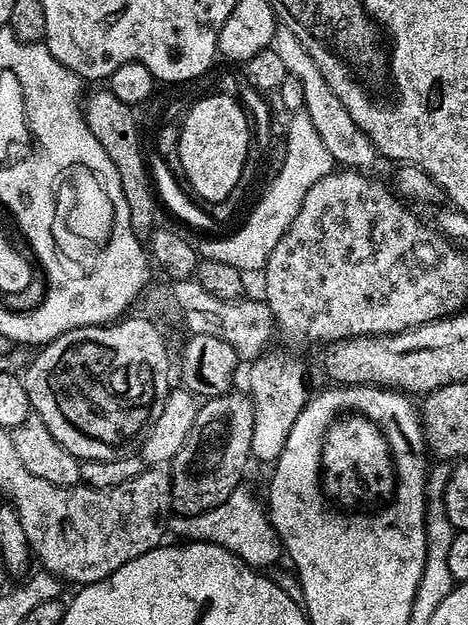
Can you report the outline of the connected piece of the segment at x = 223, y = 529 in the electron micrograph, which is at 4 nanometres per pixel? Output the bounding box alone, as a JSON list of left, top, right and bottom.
[169,487,281,567]

